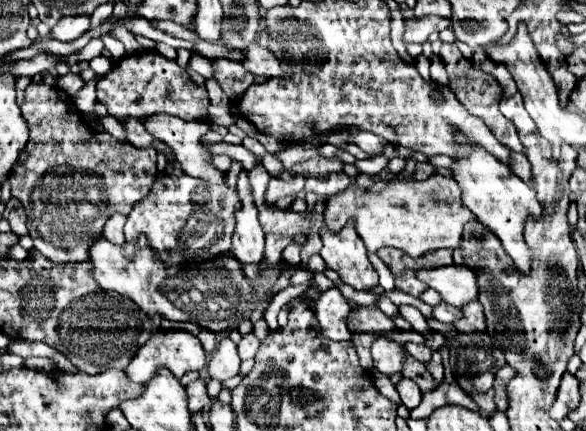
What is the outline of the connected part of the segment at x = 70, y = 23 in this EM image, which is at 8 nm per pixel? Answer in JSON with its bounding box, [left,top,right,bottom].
[50,16,90,42]

